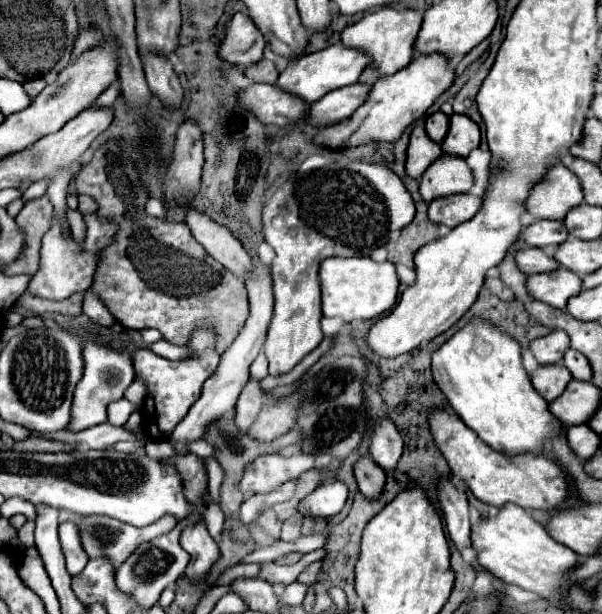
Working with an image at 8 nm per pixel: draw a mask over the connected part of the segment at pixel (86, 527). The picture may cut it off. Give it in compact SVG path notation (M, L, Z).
M92 515L92 517L80 517L80 521L78 521L76 527L80 529L80 541L82 541L84 551L88 553L90 559L100 559L100 557L102 557L102 559L108 559L108 561L112 563L112 567L118 569L118 567L126 561L126 557L128 557L130 553L134 553L134 549L136 549L140 543L152 541L154 537L168 533L176 523L178 523L178 519L174 519L174 517L164 517L164 519L152 523L152 525L144 527L144 529L138 529L138 527L132 527L132 525L124 525L124 523L120 523L120 521L112 519L112 517Z

